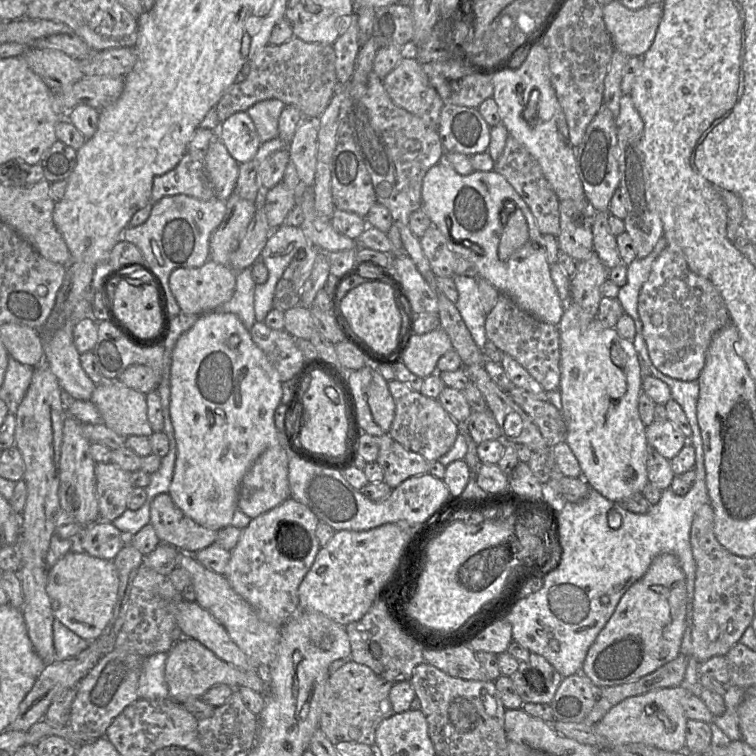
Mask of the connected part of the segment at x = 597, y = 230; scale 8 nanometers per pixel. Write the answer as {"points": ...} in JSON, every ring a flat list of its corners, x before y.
{"points":[[609,210,595,212,593,217,593,249,603,264,611,270,622,263,620,258,616,237,611,233,608,218]]}

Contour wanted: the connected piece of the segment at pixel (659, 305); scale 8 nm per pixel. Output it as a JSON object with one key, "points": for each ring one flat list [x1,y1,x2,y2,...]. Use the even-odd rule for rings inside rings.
{"points":[[668,244,652,265,638,298,638,313,650,359,664,375,698,380,715,334,730,322,723,297,713,283,692,271,682,251]]}

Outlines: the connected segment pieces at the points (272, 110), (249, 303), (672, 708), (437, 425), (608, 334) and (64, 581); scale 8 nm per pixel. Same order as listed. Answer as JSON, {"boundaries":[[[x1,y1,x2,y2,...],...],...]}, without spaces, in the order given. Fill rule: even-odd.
{"boundaries":[[[268,99,257,102,246,112,252,119,261,144,279,137,279,116,286,106,279,99]],[[251,268,237,272,234,294,228,302,219,308,220,311,237,315,249,331,257,322,254,309,255,287,256,283,252,278]],[[678,686,629,697,612,707,594,725,594,729,597,734,607,738,614,745,642,743,670,752,686,751,685,731,688,718,682,706,682,699,689,694,692,693]],[[396,379,388,382,388,388,395,402,395,416,389,435,404,448,420,454,427,461,437,461,453,446,459,435,459,424,437,399,426,397]],[[572,299,566,303,558,324,560,334,560,393,562,415,566,423,566,439,579,462,581,474,590,488,605,498,621,503,635,493,642,493,648,482,648,442,646,426,638,410,642,393,642,378,638,353,633,343,621,337,615,328,605,328,601,322,587,317]],[[79,548,68,552,47,571,46,591,54,618,89,642,97,639,111,622,118,587,119,577,113,561,93,557]]]}

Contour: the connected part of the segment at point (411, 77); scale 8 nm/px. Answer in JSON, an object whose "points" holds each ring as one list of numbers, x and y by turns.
{"points":[[402,58,382,82,388,96,398,107,419,117,438,132,444,101,416,58]]}

